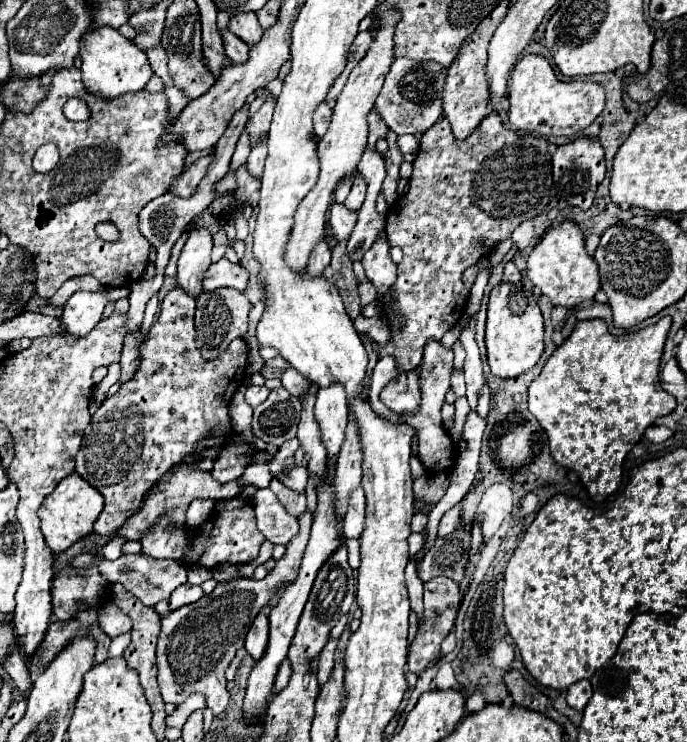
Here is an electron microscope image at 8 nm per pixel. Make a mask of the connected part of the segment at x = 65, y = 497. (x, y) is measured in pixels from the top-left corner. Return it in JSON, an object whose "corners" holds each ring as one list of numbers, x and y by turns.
{"corners":[[71,473,69,477,65,477,55,487,55,491,45,499,45,503,39,509,41,531,43,531,45,541,51,547,51,551,53,553,63,553,73,543,87,537,93,531,93,523,101,515,101,511,103,511,103,497,95,487,91,487,77,473]]}

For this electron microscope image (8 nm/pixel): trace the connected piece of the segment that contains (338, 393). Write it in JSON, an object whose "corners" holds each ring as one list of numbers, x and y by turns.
{"corners":[[331,383,329,387,319,389,315,403,315,417,321,425,321,439,327,449,327,461,333,469,339,457,341,443,345,439,347,425,347,401,341,383]]}

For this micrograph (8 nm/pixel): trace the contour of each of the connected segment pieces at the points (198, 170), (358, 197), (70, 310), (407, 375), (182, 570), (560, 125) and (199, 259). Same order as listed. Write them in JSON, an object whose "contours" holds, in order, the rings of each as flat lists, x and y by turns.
{"contours":[[[213,155,201,157,195,165,191,165,189,169,185,169,185,171,177,177,177,181,173,183,171,193,177,195,177,197,191,197,191,195,195,193,199,181,201,181,203,175,207,173,207,167,209,167,211,161,213,161]],[[355,175,355,179,353,179,353,189,351,189,351,193,349,193,349,197,345,199,345,207,347,209,351,209,351,211,359,211,361,209,361,203,363,203,363,199,365,199,365,181,363,181,363,177,361,175]],[[119,287,103,293,87,293,87,291,77,291,69,301,65,303,63,309,63,325,67,327,69,335,83,337,87,335,103,315,103,309,107,301,116,301,121,297,129,297,129,287]],[[405,371,397,379,393,379,383,391,381,401,397,415,415,413,421,401,419,391,419,371]],[[81,553,81,555,75,555,69,565,79,567,79,569,99,565,101,573,111,583,121,583,129,593,133,593,137,599,141,599,149,607,153,607,161,599,169,599,173,589,187,583,187,565,183,565,179,561,173,561,173,559,153,559,153,557,143,555,143,553,139,553,139,555,121,555,115,561,105,561,103,557,93,557,89,553]],[[525,55,513,69,511,81,509,81,509,123,515,131,533,131,543,137,575,137,579,135,585,127,589,127,597,115,605,107,605,89,599,83,591,81,573,81,573,83,563,83,555,77,553,67,543,55]],[[199,227,189,233,189,239,179,255,177,283,193,297,201,293,203,273,211,265,211,249,213,249,213,235,205,227]]]}

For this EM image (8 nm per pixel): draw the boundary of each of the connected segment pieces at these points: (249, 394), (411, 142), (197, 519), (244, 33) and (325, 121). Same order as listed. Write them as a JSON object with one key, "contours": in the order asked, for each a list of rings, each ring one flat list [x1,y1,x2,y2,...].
{"contours":[[[247,387,247,391,245,391,245,401,251,407,261,405,267,397,269,397,269,389,267,387]],[[401,135,399,137,399,149,401,149,405,161,413,163,413,159,417,155,417,147,419,147,419,141,413,135]],[[193,499,193,503,189,505,187,509,187,527,189,529,197,529,207,521,209,513,213,511,213,505,207,505,207,501,209,499]],[[237,13,237,15,233,15,227,23,227,29,231,33,235,33,239,39,243,39,247,45,257,43,263,35,263,29,261,29,255,13]],[[321,103,321,105,317,107,317,111,315,111,315,117,313,117,317,137,323,137,323,135,325,135,327,127,329,127,329,123,331,123,331,117,333,117,333,109,331,109,327,103]]]}

